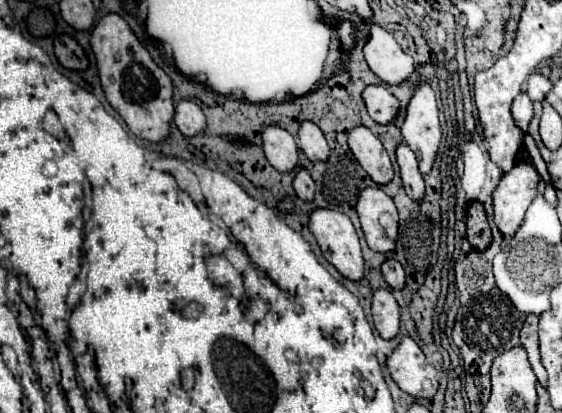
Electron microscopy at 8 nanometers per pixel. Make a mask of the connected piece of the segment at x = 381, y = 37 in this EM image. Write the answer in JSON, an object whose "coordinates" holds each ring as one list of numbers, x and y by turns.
{"coordinates":[[370,25,370,35,364,45,364,59,370,69,390,85,398,85,414,73,414,59,406,55,396,39,380,25]]}

